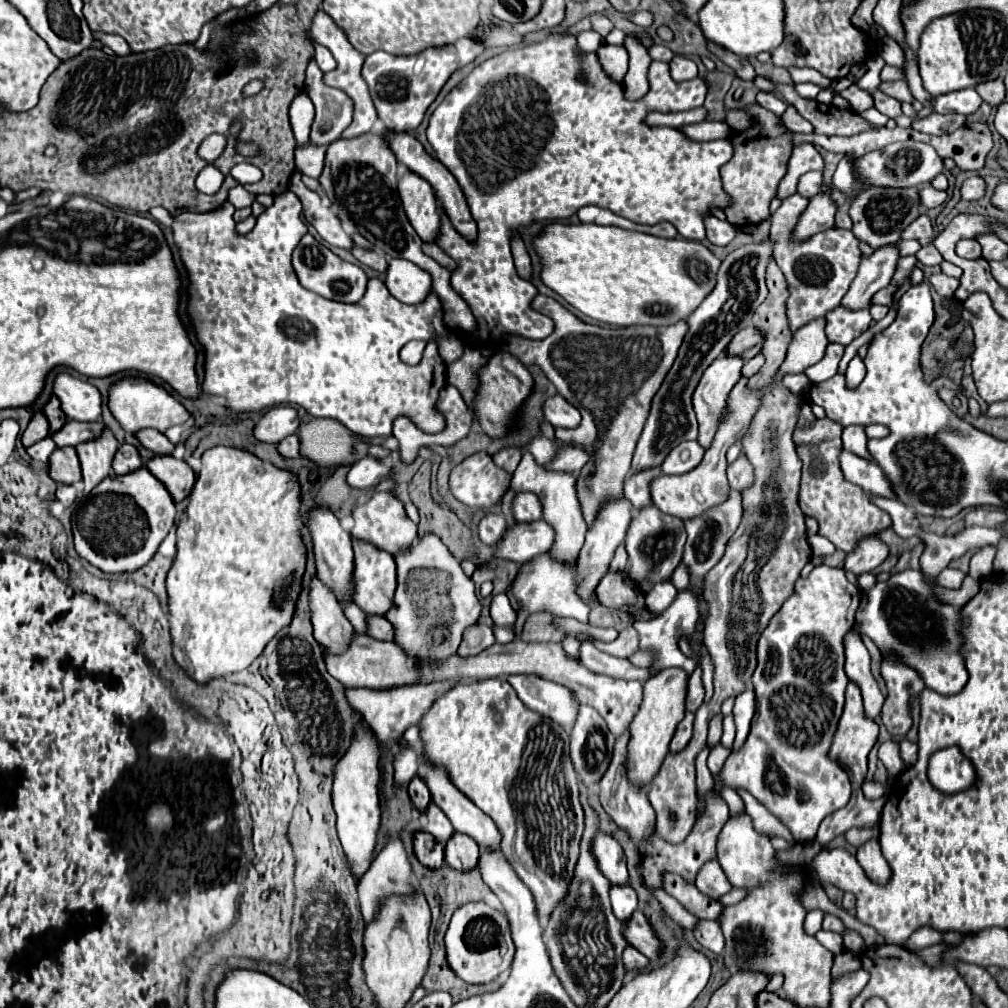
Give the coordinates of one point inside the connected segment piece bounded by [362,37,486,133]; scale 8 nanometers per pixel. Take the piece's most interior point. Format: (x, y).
(402, 88)

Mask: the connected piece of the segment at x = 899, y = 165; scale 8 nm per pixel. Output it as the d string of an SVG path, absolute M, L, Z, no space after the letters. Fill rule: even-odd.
M902 141L902 143L886 145L884 149L870 151L866 155L856 157L852 193L842 193L840 189L834 189L830 199L838 209L850 207L850 203L854 201L854 195L858 195L858 191L864 191L866 187L920 187L920 185L930 183L942 169L944 169L942 159L934 151L934 147L930 147L926 143Z

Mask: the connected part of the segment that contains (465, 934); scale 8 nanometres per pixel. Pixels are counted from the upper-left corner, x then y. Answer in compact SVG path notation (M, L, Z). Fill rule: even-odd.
M484 901L466 903L466 905L458 907L456 913L452 915L444 941L446 941L448 965L466 983L492 983L494 979L502 977L510 969L512 957L516 951L514 943L510 939L510 929L508 929L506 917L498 915L498 911L492 909L490 905L486 905ZM478 919L490 921L490 925L492 925L492 927L488 927L490 933L482 933L482 927L470 927L470 923L474 923Z

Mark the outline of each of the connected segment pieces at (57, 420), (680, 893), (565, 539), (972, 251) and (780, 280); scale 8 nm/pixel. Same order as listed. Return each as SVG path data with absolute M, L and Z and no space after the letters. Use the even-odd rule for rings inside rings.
M52 395L52 399L48 401L48 405L44 407L44 415L48 417L48 421L50 421L50 431L54 433L54 431L58 431L58 429L62 429L64 427L64 423L66 423L66 415L64 415L64 411L60 409L60 401Z
M670 873L664 875L664 891L670 893L674 899L678 899L692 915L700 919L718 919L722 915L724 909L722 903L708 899L692 883L684 881L678 875L670 875Z
M518 447L500 449L494 455L494 463L498 467L502 467L504 471L514 473L510 489L514 489L514 491L532 491L532 493L536 493L540 497L540 501L544 505L544 519L556 531L556 541L552 545L550 553L554 557L558 557L558 559L574 559L578 555L578 551L582 549L584 535L586 535L586 529L588 529L586 521L582 521L582 511L578 507L578 493L574 491L574 483L576 483L578 475L576 473L568 473L568 471L548 471L548 469L540 467L528 451L524 451L524 455L522 455L522 451Z
M962 239L958 241L958 247L956 247L956 253L964 259L978 259L982 255L982 247L978 241L974 239Z
M772 258L772 261L768 264L766 269L766 285L768 285L768 297L762 305L758 305L758 309L754 311L754 317L752 317L752 325L758 327L758 331L762 331L762 339L764 339L764 345L762 345L762 355L766 357L764 365L760 367L760 371L756 375L752 375L748 379L750 387L764 387L764 385L770 385L770 379L774 377L774 373L778 371L778 367L782 365L784 357L786 357L786 347L792 339L792 331L790 331L790 323L786 319L786 299L790 297L790 291L786 287L786 279L780 268Z

